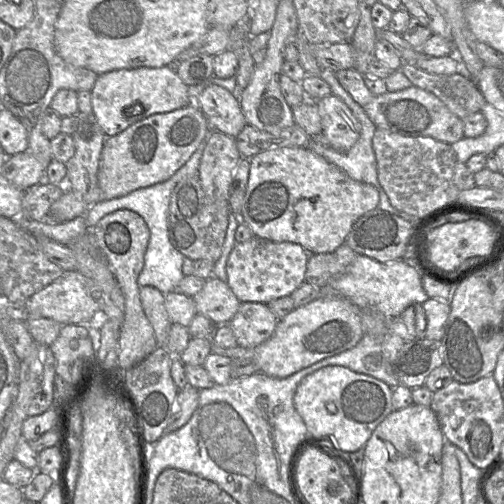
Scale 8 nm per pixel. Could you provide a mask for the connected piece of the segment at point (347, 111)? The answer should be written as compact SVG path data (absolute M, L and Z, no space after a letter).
M333 94L317 100L317 106L327 144L338 152L348 151L360 136L359 120L343 100Z

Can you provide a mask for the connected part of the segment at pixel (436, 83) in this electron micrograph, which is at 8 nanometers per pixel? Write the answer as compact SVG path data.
M403 62L400 71L413 86L431 92L458 118L480 112L486 100L475 81L460 72L452 75L431 74L414 63Z

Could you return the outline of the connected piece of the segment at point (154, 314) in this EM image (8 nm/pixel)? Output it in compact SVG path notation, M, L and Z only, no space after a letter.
M142 286L139 287L139 295L159 346L166 341L172 324L165 308L164 294L152 286Z

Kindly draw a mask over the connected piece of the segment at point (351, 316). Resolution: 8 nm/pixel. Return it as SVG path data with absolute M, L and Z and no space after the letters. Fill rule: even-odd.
M321 295L312 302L295 308L288 315L280 319L273 335L260 345L254 348L243 348L239 345L234 348L222 348L212 343L211 353L227 356L231 359L247 358L257 365L258 373L274 378L286 378L320 360L338 355L356 346L364 337L361 313L362 309L358 305L342 295Z

